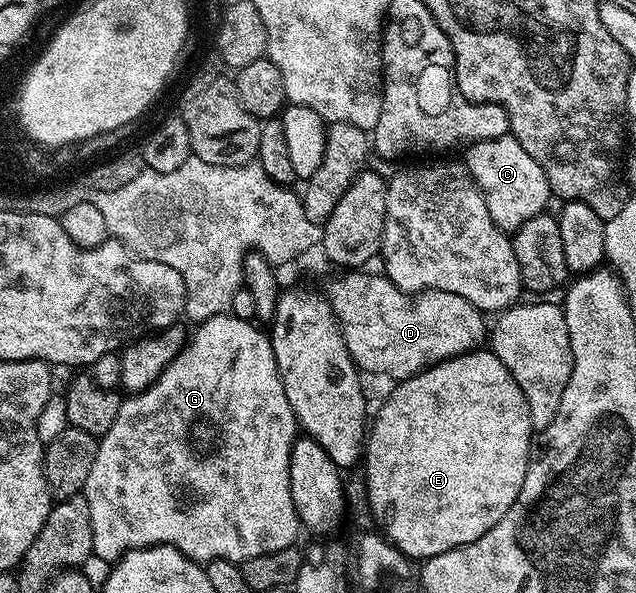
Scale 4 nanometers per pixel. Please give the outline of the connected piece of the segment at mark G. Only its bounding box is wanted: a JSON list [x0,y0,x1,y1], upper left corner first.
[84,312,300,563]

